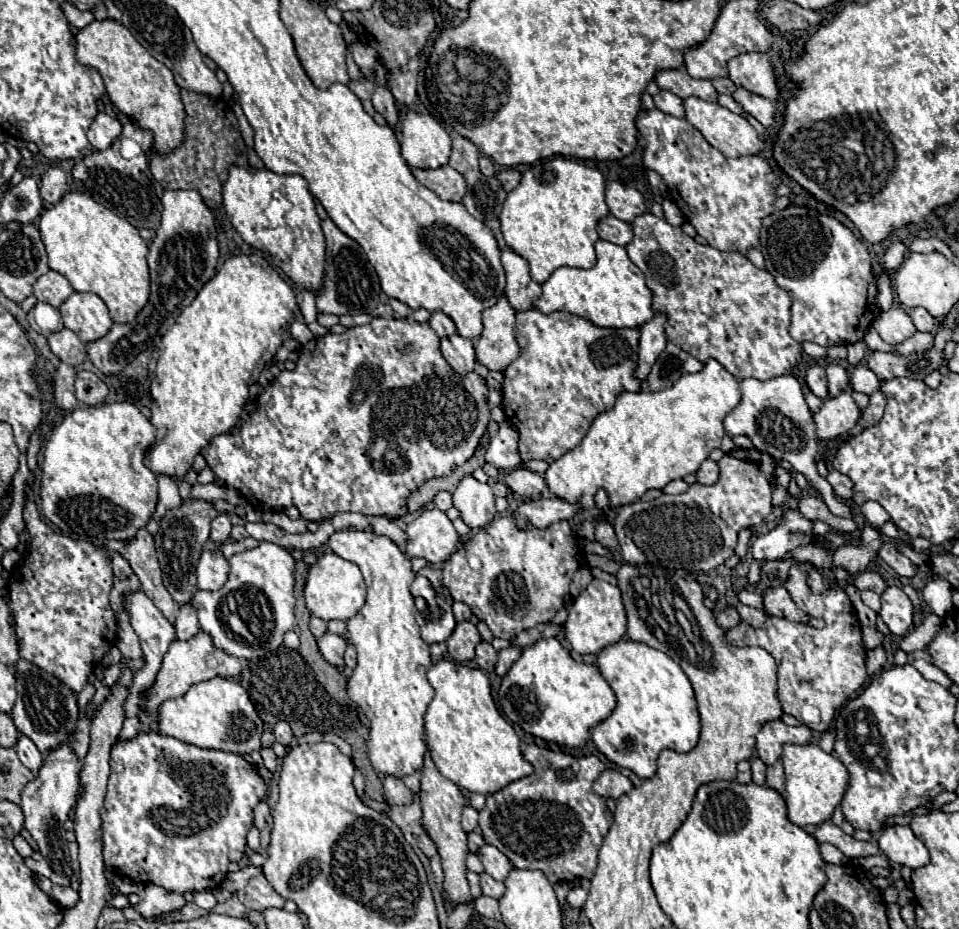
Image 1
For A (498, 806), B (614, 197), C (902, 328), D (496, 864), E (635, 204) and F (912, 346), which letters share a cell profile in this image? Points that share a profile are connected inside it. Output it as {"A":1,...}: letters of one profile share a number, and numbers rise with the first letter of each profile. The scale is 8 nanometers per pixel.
{"A":1,"B":2,"C":3,"D":4,"E":2,"F":5}

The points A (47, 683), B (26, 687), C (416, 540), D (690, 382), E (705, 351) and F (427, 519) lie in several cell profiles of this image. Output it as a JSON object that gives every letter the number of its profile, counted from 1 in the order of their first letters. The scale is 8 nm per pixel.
{"A":1,"B":1,"C":2,"D":3,"E":4,"F":2}

